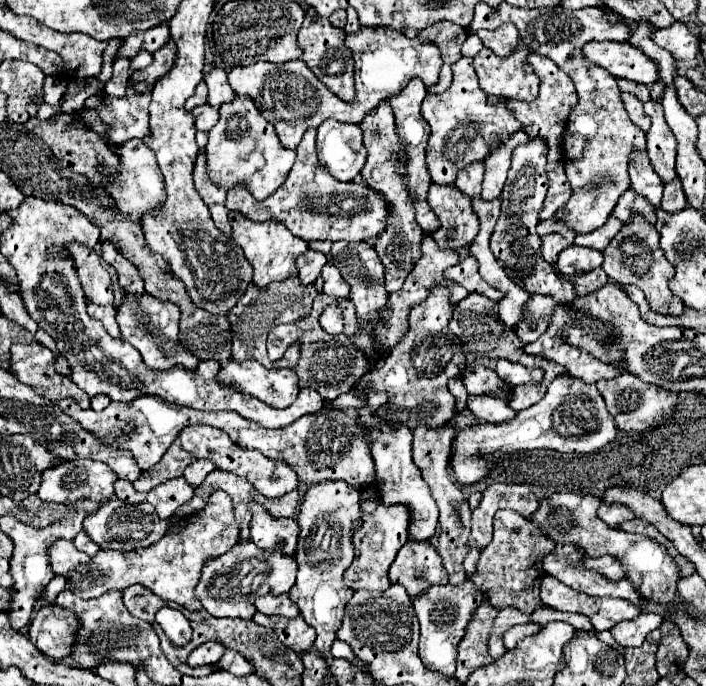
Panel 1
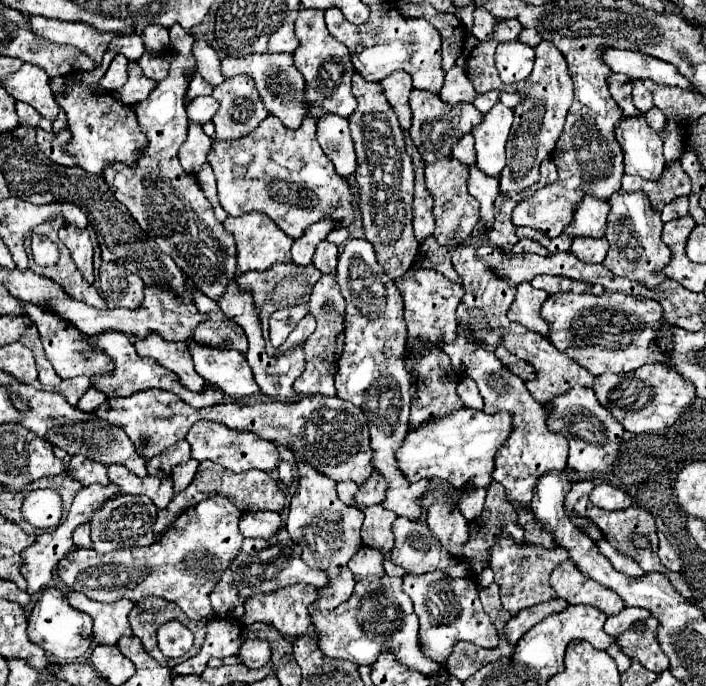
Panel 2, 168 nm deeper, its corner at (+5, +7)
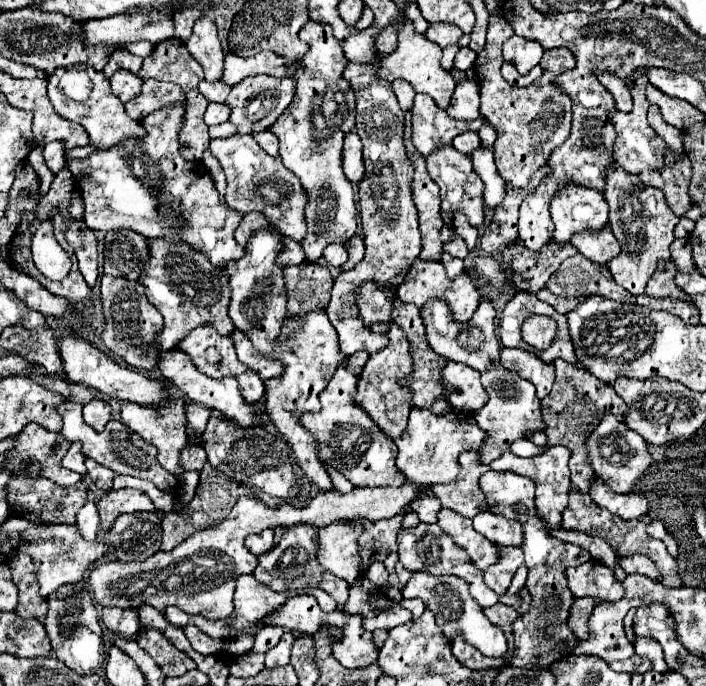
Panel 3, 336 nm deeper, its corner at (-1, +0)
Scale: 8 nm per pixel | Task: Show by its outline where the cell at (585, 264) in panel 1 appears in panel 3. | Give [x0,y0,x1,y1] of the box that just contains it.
[571,227,619,265]

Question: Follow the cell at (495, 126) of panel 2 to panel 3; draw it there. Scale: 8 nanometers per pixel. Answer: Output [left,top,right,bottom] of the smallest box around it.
[479,123,497,147]

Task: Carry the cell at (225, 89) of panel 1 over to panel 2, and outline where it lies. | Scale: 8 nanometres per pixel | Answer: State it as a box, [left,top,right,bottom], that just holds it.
[193,38,225,86]

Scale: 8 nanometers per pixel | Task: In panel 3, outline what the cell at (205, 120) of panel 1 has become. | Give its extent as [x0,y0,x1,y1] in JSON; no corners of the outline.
[205,103,231,125]

